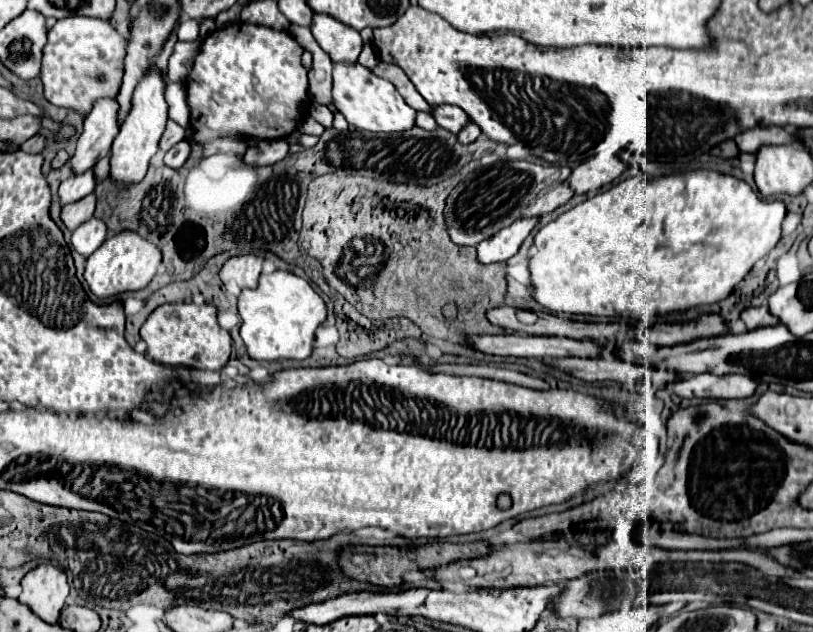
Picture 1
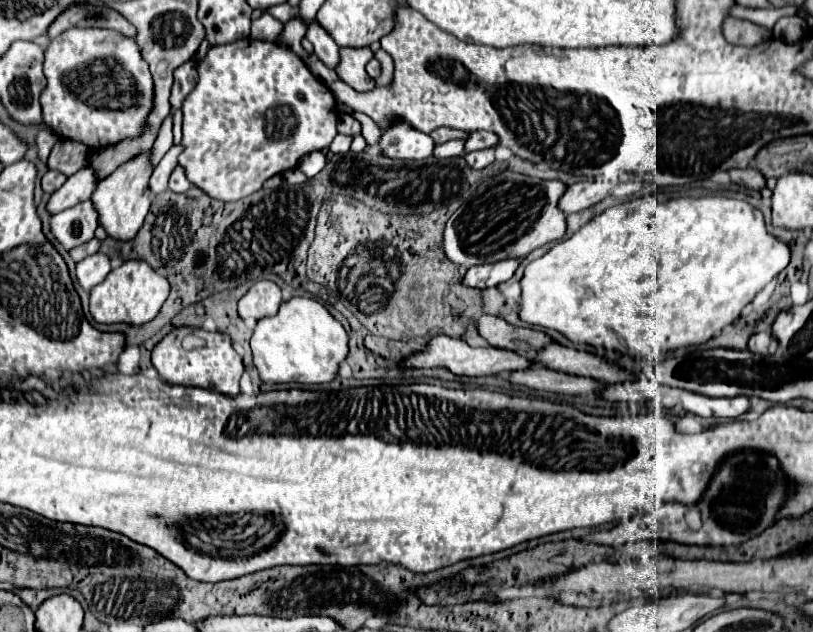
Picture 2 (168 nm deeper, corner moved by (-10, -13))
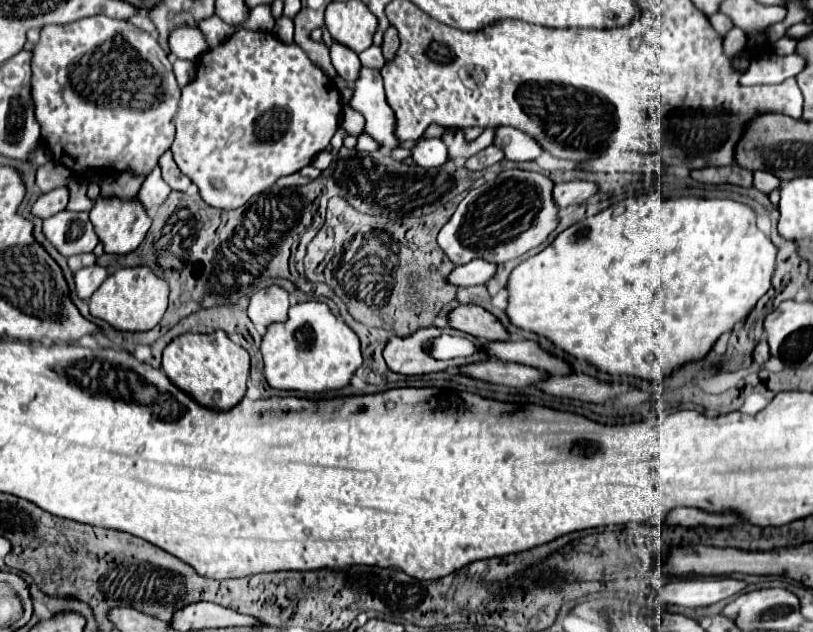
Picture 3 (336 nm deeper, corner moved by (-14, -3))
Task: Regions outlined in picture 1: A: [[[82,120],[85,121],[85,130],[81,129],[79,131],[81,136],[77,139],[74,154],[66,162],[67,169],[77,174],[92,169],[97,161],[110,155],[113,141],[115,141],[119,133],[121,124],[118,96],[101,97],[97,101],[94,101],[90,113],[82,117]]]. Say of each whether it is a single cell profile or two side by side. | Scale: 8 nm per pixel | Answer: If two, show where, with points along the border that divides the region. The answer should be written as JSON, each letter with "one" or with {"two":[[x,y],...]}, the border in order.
{"A":"one"}

